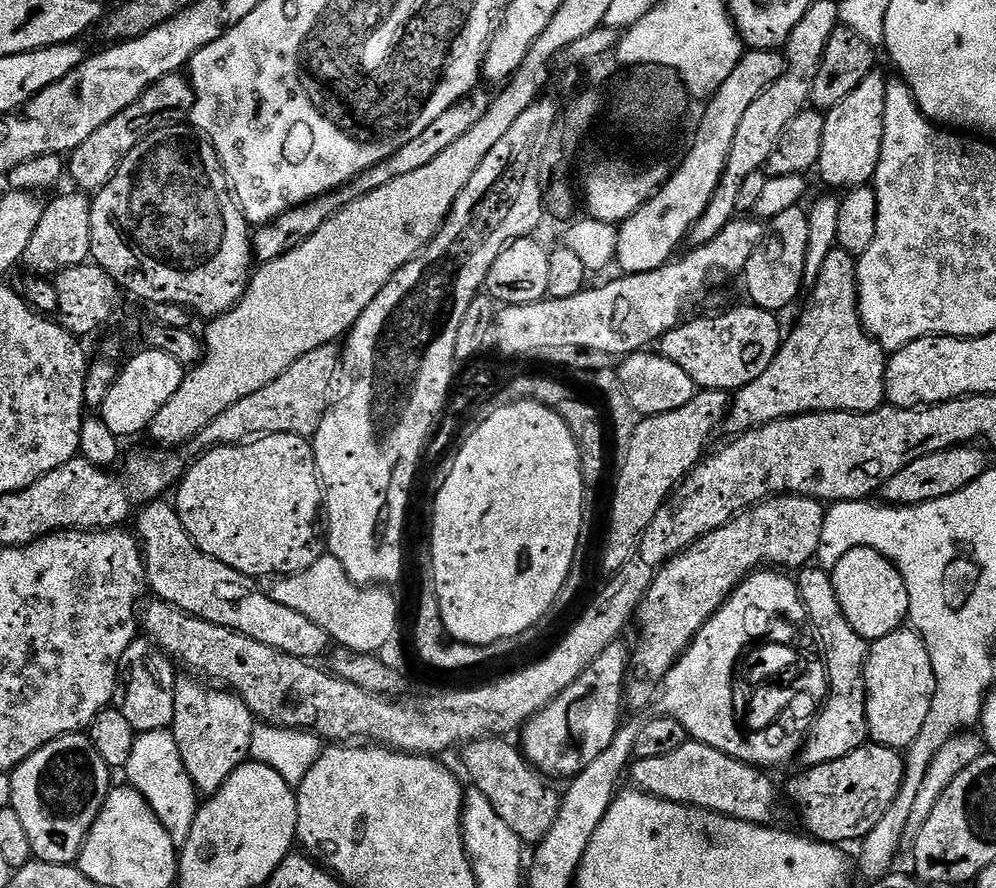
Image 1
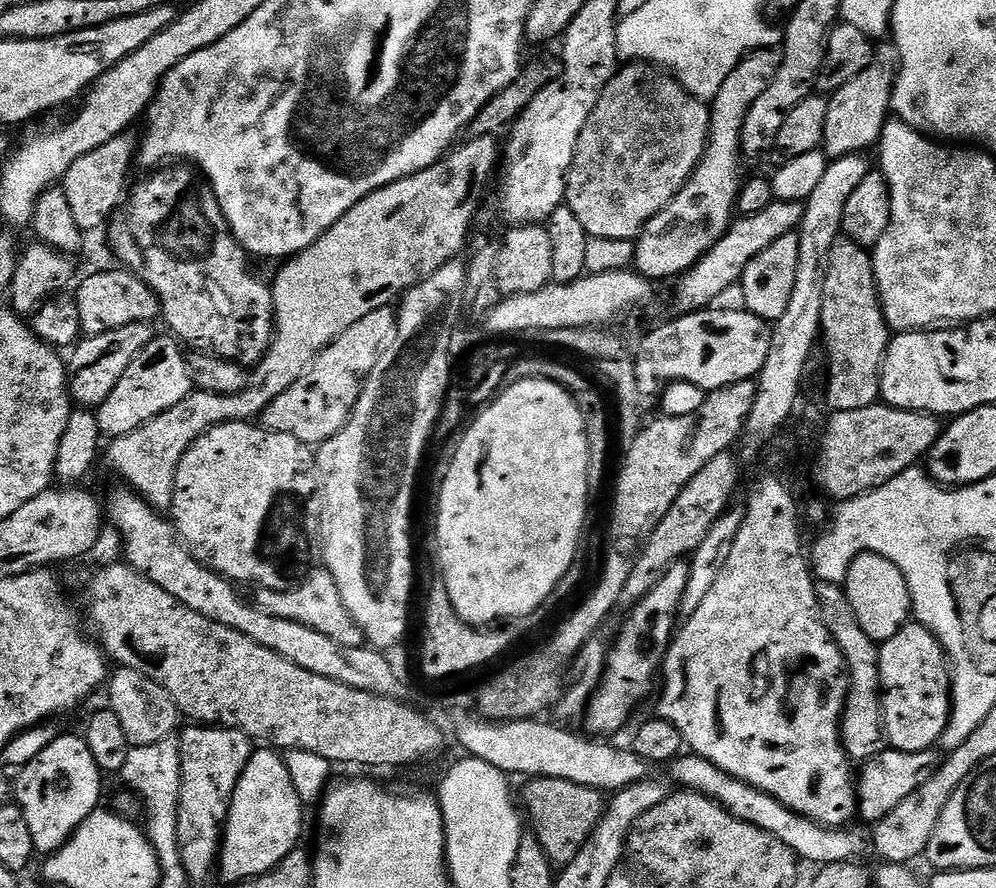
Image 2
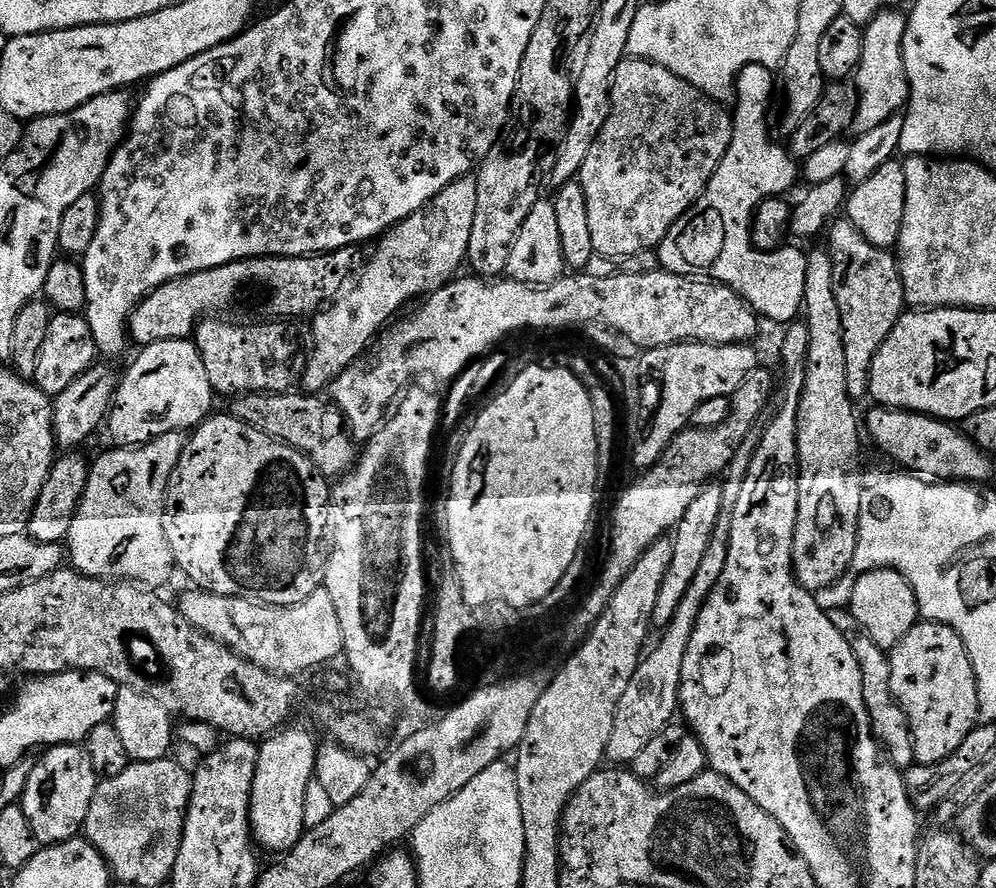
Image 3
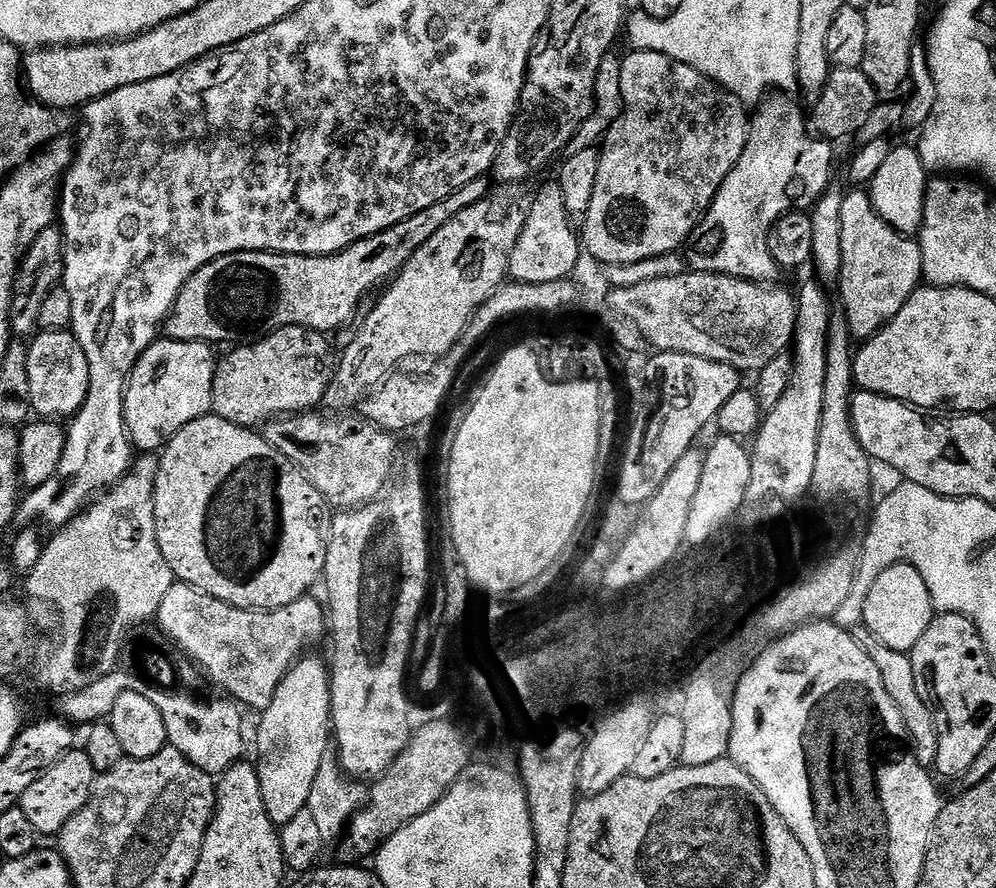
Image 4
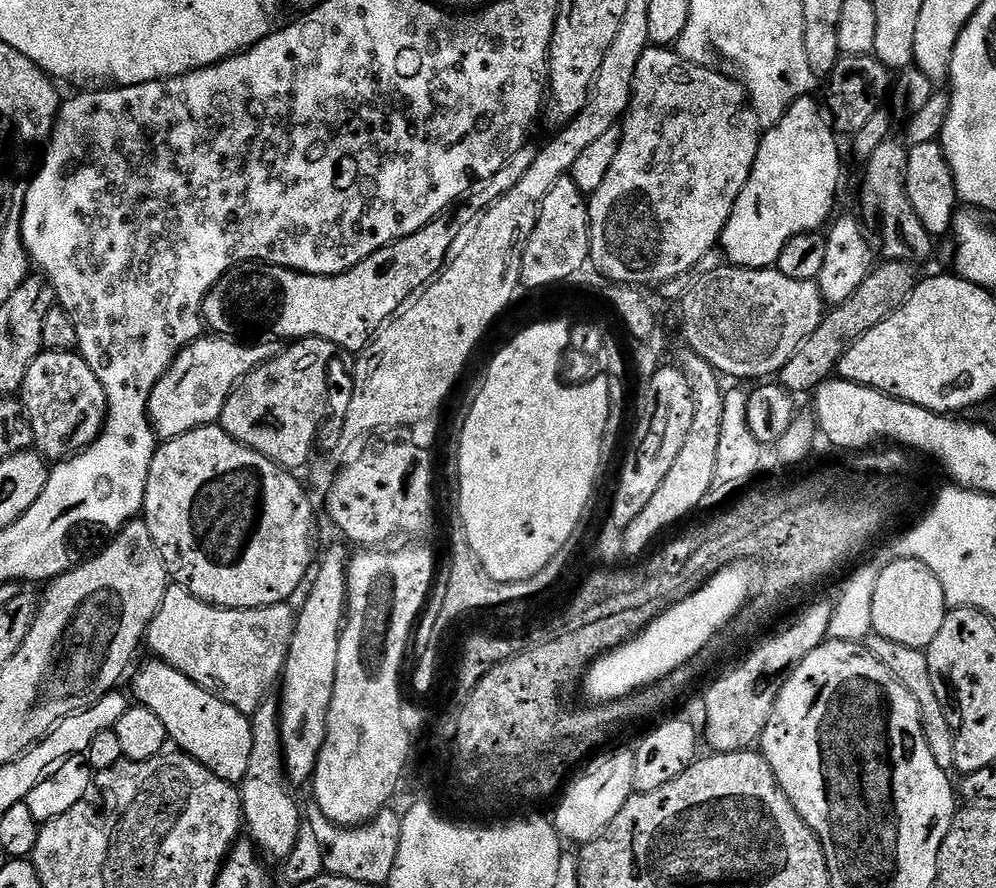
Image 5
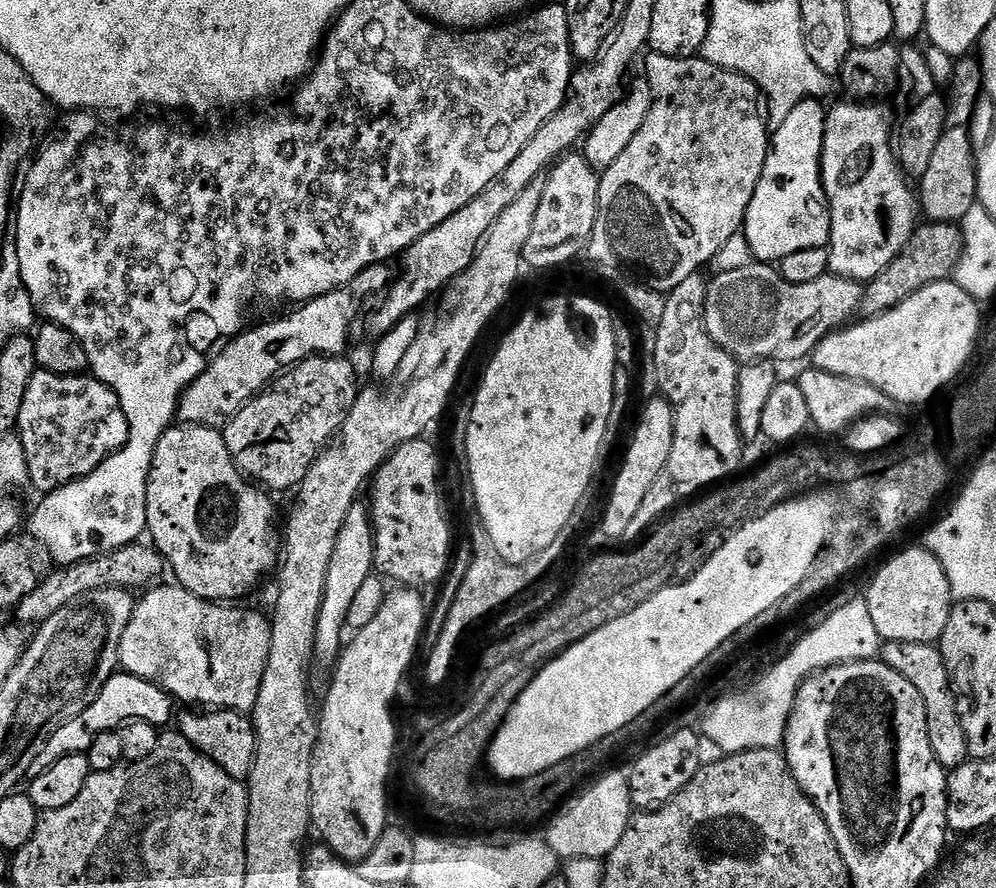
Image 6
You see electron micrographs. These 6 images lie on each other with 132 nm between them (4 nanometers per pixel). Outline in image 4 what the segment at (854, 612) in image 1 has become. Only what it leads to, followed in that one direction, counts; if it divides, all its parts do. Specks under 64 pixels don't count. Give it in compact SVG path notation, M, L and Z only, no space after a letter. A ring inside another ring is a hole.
M895 564L884 568L882 574L874 578L874 586L870 586L870 594L866 594L862 624L872 631L874 638L890 646L890 650L911 653L933 618L932 595L914 566Z

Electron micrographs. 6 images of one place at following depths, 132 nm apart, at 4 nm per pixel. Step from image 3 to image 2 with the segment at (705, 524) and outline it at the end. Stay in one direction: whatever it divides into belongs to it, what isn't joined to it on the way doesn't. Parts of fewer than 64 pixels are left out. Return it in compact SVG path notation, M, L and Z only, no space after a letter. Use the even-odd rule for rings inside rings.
M687 559L671 564L658 578L658 586L650 590L631 609L620 637L612 652L607 653L606 667L600 677L596 691L588 699L588 707L582 723L589 737L608 738L624 728L624 723L632 716L632 711L644 700L644 695L652 688L652 679L657 679L664 663L664 655L674 639L680 616L682 594L686 594L686 582L690 582L690 563ZM677 620L677 624L676 624Z

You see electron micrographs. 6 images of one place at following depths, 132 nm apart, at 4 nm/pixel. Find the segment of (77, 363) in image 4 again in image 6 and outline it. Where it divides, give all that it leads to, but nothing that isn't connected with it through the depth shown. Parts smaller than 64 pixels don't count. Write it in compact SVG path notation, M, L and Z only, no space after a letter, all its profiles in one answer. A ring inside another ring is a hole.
M37 370L26 386L26 398L22 398L22 410L16 419L15 431L22 442L22 450L26 450L28 483L33 489L36 487L40 494L53 492L89 476L107 456L123 448L128 440L126 414L114 390L91 374L59 376L43 370Z

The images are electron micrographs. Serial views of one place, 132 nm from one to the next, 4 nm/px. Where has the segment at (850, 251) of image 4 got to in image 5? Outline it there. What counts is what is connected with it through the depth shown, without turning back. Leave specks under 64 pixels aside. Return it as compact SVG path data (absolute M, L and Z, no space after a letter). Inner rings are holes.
M885 138L882 146L878 146L878 150L866 158L865 164L868 165L864 168L864 189L860 196L870 211L880 215L880 244L884 247L885 257L915 265L916 260L933 259L934 240L929 236L926 226L922 226L922 218L914 214L914 206L910 206L904 181L908 148L901 144L892 138Z

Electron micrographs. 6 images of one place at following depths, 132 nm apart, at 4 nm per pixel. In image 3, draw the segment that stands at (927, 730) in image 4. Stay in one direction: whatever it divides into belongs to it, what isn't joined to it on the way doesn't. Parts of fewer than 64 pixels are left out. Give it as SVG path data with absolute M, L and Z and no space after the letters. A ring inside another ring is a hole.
M835 608L830 615L834 626L838 626L842 638L846 638L846 642L850 642L850 646L856 652L858 664L862 670L866 706L872 719L872 730L876 733L876 739L880 741L888 759L897 768L901 770L911 768L916 758L912 731L908 725L904 709L897 704L892 693L889 653L885 649L878 647L874 642L874 638L870 638L870 634L866 634L866 630L862 630L858 618L854 618L854 614L848 608Z

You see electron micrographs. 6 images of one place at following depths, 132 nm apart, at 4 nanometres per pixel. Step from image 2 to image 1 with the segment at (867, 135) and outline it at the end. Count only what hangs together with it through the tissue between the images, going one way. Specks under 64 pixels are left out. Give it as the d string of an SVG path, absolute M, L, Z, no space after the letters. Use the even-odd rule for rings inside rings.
M874 70L866 74L866 78L862 78L857 88L850 90L838 106L827 109L818 173L832 187L829 189L862 188L873 183L882 150L887 85L886 76L880 70Z

